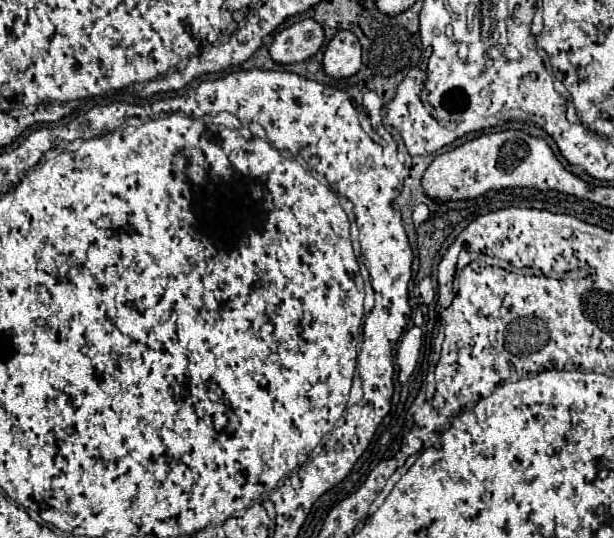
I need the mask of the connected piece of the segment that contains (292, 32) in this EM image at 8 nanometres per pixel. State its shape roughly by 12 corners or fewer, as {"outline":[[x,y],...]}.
{"outline":[[304,19],[274,35],[270,57],[296,63],[316,55],[324,27]]}

